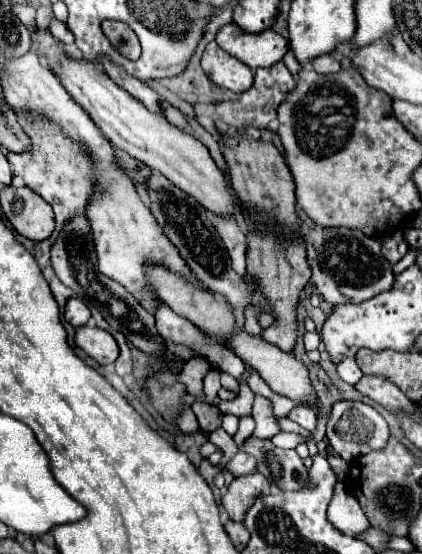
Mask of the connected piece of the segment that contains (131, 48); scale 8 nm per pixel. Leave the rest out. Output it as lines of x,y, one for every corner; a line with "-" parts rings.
103,21
101,23
103,33
109,37
109,41
115,45
115,49
129,59
137,59
139,57
139,39
133,33
133,29
121,21

